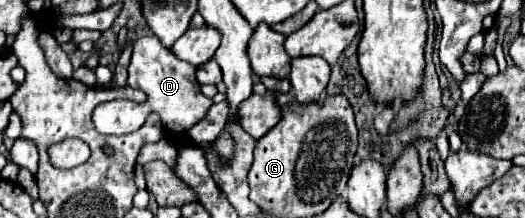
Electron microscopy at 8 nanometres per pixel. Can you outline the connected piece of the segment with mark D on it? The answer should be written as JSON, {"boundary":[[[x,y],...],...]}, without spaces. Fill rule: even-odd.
{"boundary":[[[144,36],[144,38],[138,38],[138,40],[134,42],[132,60],[130,60],[130,66],[128,66],[128,84],[130,84],[132,88],[142,90],[142,92],[148,96],[148,100],[144,103],[135,103],[125,99],[118,100],[124,100],[124,102],[126,102],[126,108],[128,108],[130,104],[148,104],[150,112],[158,112],[158,116],[160,116],[160,120],[162,120],[162,126],[164,126],[168,138],[170,138],[176,146],[188,146],[188,142],[190,142],[190,130],[192,130],[200,120],[204,120],[204,116],[208,114],[210,106],[214,104],[210,98],[206,98],[206,96],[200,92],[200,84],[198,84],[198,80],[196,80],[196,68],[194,68],[192,64],[186,64],[186,62],[178,60],[178,58],[172,54],[172,50],[164,48],[164,46],[158,42],[156,36]]]}

